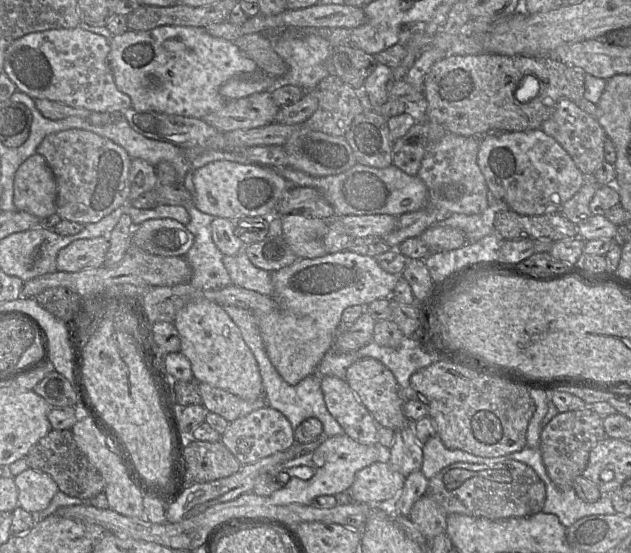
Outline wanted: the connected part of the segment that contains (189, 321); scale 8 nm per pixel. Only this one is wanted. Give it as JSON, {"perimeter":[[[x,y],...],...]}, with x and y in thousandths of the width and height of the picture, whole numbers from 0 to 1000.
{"perimeter":[[[326,541],[303,546],[279,568],[274,586],[285,608],[285,637],[301,653],[309,691],[333,694],[391,725],[404,725],[418,716],[407,653],[385,615],[380,595],[352,553]]]}

